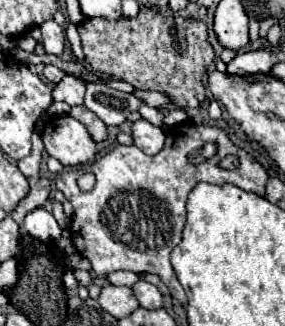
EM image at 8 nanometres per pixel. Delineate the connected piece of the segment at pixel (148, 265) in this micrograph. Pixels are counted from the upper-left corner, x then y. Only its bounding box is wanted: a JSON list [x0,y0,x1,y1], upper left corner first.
[55,120,269,306]

